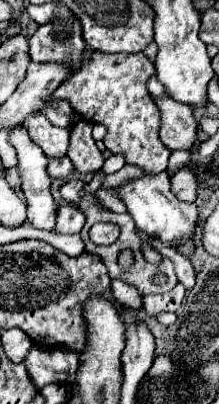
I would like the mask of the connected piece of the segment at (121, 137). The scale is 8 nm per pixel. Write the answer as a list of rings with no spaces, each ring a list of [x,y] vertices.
[[[95,51],[95,67],[83,67],[77,75],[63,81],[53,95],[67,99],[85,121],[105,125],[105,147],[111,153],[123,155],[129,165],[137,165],[145,173],[161,173],[167,171],[171,151],[159,139],[161,115],[147,91],[147,81],[153,73],[155,65],[143,53],[107,55]]]

